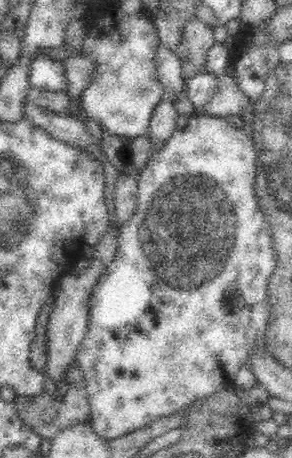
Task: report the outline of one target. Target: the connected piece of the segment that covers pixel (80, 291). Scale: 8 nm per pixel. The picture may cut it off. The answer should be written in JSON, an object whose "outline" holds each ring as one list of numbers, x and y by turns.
{"outline":[[108,228,92,246,94,252,84,268,84,272,72,276,72,274,62,274,58,280,58,292,56,298,52,300,54,304,54,312,48,316,48,328,46,328,46,354,48,354,48,364,46,364,46,374,50,376,52,384,60,384,66,374,68,364,74,364,74,356,78,352,78,344,82,342,84,334,88,332,88,300,92,298,92,286,98,282,98,278,102,276,102,272,106,272,108,264,114,260,116,252,118,252,118,240,120,240,120,230,118,228]]}

